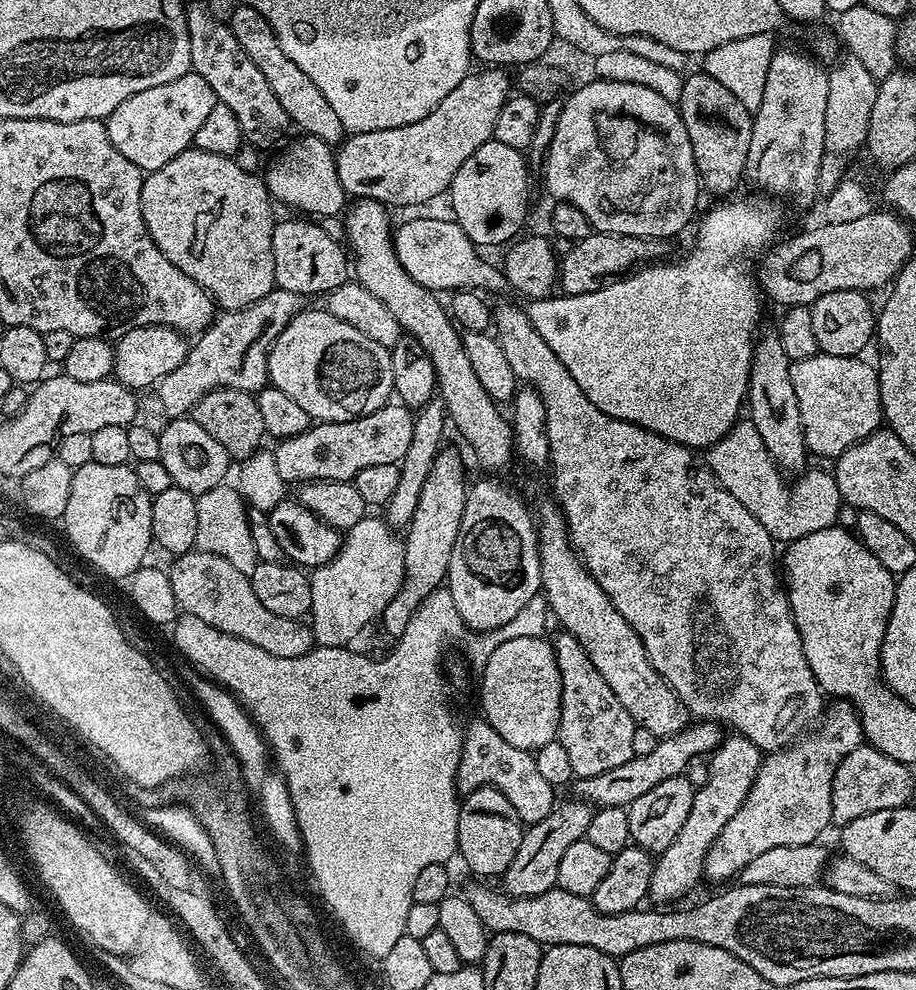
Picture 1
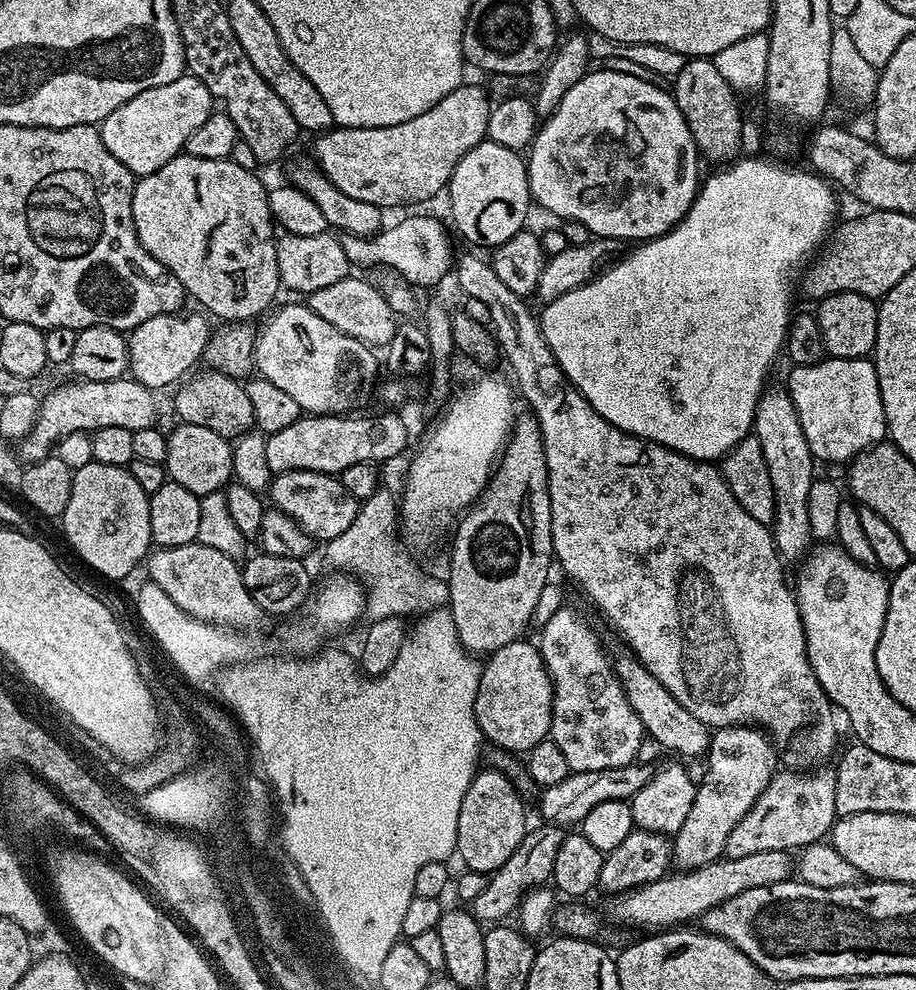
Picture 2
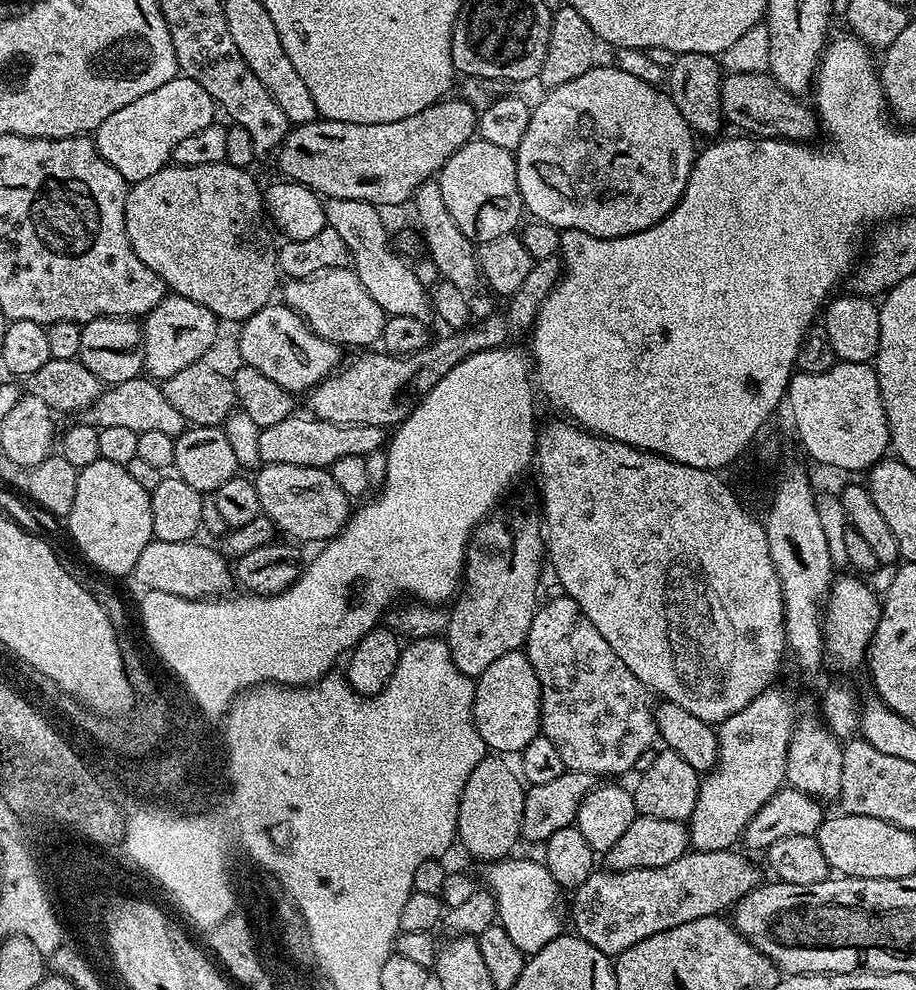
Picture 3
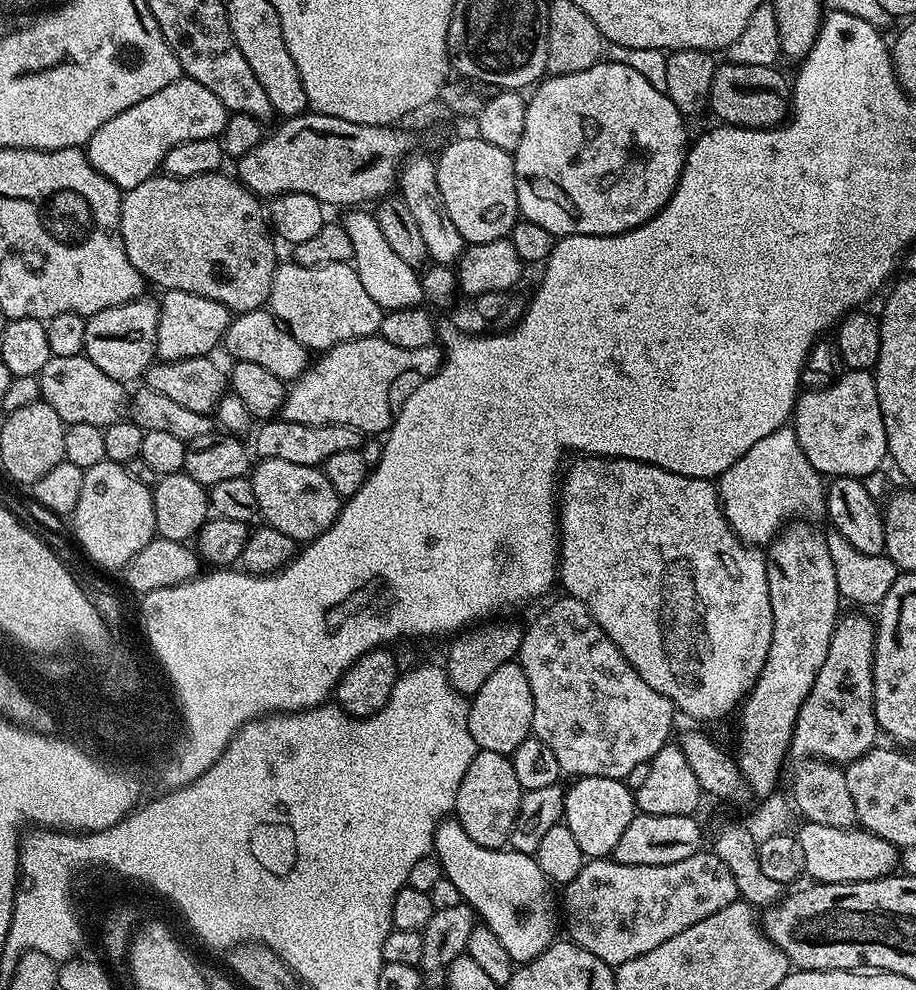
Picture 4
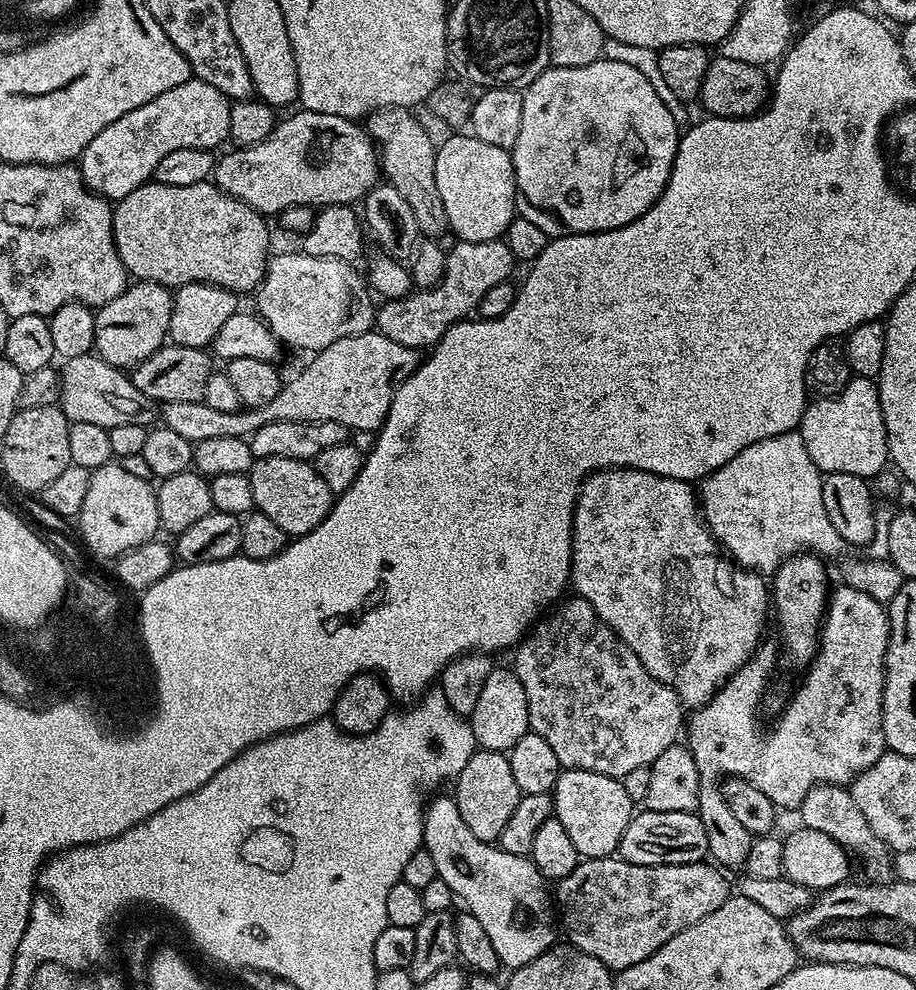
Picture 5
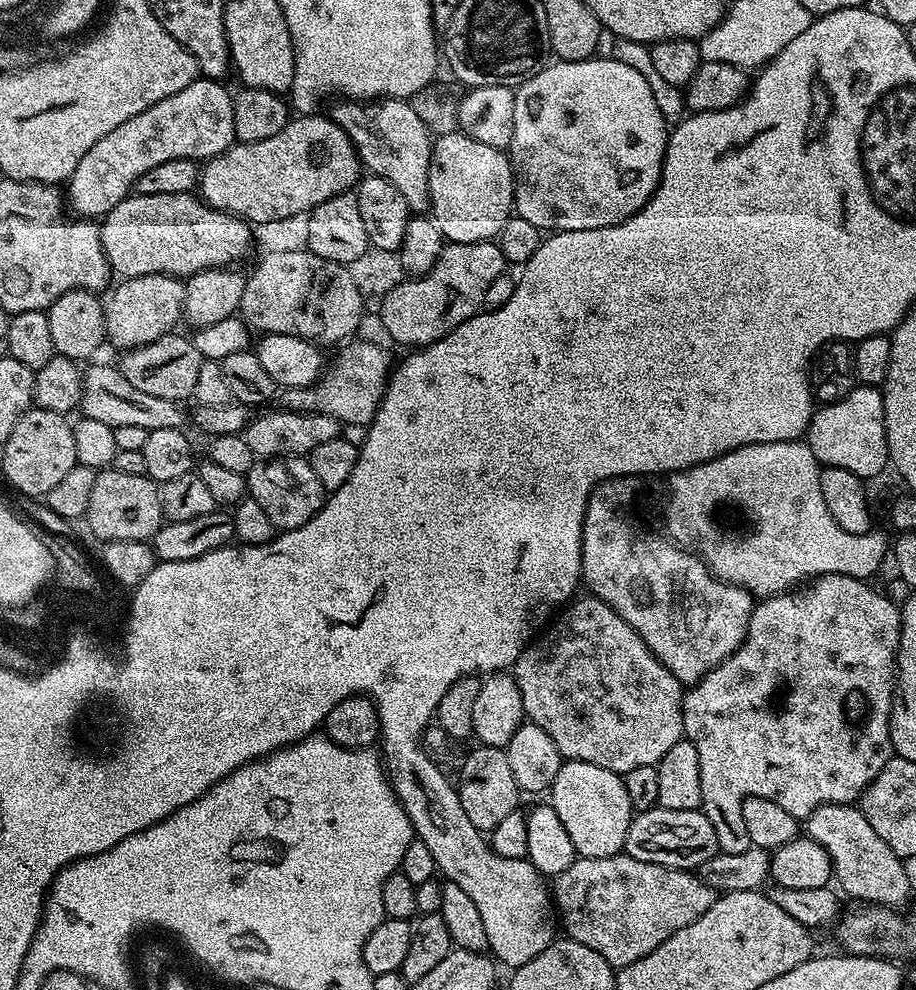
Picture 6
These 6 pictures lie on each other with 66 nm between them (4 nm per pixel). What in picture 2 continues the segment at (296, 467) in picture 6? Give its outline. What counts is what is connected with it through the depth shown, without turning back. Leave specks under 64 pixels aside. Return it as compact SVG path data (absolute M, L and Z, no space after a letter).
M290 470L273 475L270 485L272 492L271 507L286 514L313 541L327 542L345 533L360 510L360 504L342 486L342 482L326 472L311 472L310 470Z

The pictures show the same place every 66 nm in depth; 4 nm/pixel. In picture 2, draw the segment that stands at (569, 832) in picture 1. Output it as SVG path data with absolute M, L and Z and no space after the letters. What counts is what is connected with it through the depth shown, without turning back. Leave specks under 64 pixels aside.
M549 823L540 827L544 828L533 827L525 832L518 850L514 850L514 854L506 858L506 862L498 871L491 873L486 890L482 890L482 894L478 894L478 898L470 902L470 911L477 920L481 922L503 921L504 915L511 908L513 911L514 905L523 897L526 890L547 885L551 881L554 858L558 858L558 846L562 846L566 832L563 827Z

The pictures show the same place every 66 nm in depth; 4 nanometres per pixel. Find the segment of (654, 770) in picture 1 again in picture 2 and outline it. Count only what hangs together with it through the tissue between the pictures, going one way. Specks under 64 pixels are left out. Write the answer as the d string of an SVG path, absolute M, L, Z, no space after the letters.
M635 762L626 766L614 766L614 770L586 770L585 772L569 772L558 786L543 789L540 795L541 821L557 826L579 825L590 814L598 802L614 802L615 800L631 801L633 796L650 782L654 775L651 764L637 764Z

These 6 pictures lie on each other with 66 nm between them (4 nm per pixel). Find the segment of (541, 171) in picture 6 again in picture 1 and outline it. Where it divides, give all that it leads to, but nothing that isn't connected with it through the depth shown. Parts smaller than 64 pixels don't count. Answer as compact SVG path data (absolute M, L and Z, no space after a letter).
M592 78L589 84L582 85L572 97L564 100L542 175L552 200L567 201L577 207L595 231L648 236L652 240L673 238L688 223L691 225L697 215L696 203L702 197L690 134L686 134L679 107L650 90L650 86L634 86L634 82Z

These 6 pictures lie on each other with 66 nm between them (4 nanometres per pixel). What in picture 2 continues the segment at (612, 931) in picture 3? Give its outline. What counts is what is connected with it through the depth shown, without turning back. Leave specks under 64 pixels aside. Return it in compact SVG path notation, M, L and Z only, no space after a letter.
M762 850L758 854L746 854L746 858L721 858L688 871L672 870L661 880L613 895L608 912L618 923L629 924L632 928L668 930L682 926L697 921L706 910L726 902L726 898L734 898L734 894L742 894L742 890L774 886L789 879L793 875L794 864L788 861L788 856L787 851Z

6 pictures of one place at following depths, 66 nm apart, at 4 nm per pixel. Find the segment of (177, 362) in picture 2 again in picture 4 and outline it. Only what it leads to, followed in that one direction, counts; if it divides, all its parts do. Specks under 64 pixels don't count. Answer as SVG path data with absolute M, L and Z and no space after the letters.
M167 290L159 297L160 317L156 354L161 361L208 356L223 341L224 332L232 322L233 313L226 306L186 290Z

